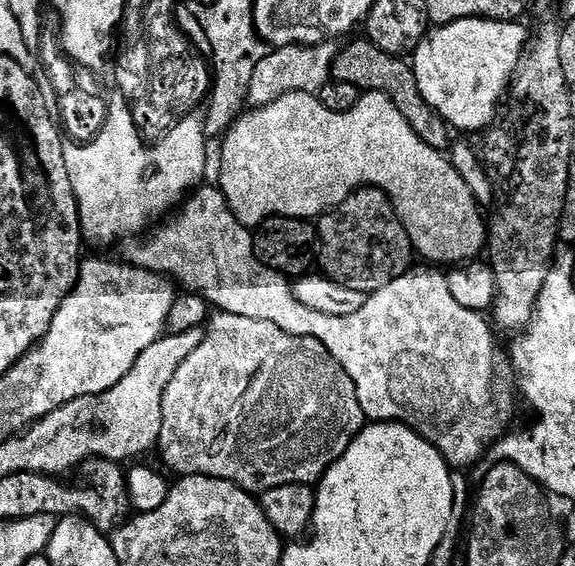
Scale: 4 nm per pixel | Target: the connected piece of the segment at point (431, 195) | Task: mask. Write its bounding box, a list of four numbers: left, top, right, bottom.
[217,92,489,266]

